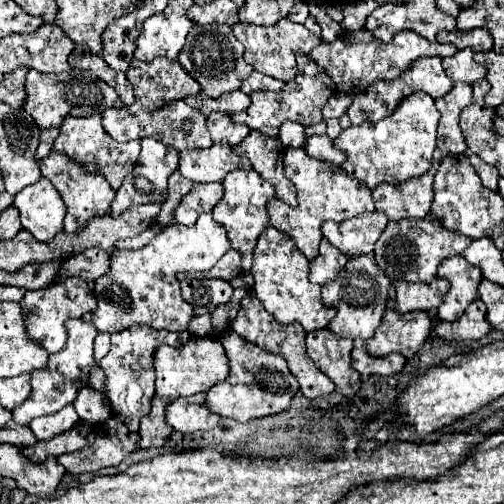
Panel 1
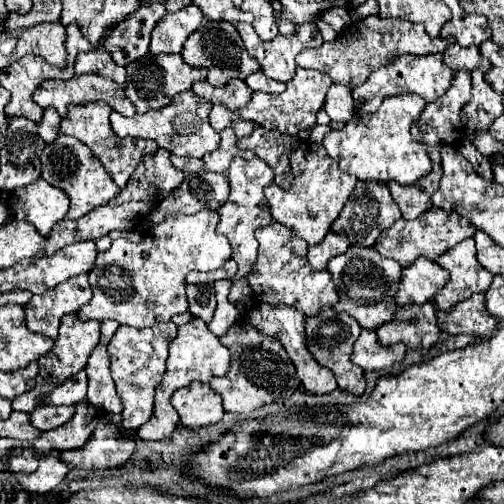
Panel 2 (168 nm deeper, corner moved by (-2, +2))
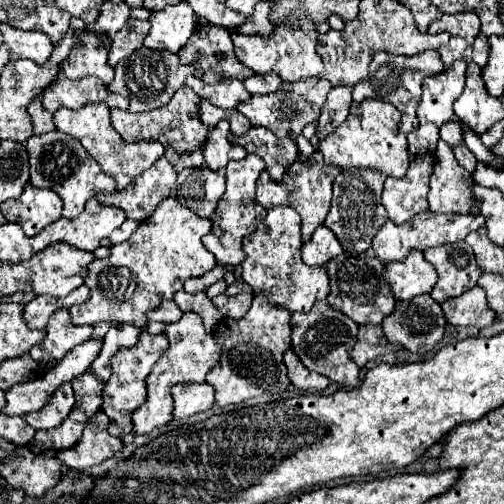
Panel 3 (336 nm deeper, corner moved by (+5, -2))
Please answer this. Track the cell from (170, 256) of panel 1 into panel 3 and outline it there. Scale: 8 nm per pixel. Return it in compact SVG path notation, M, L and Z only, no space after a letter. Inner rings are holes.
M168 197L164 199L152 217L130 235L128 241L114 245L110 251L110 257L106 259L94 259L92 265L88 265L88 277L84 279L84 285L90 289L90 299L78 307L78 311L70 309L72 321L76 325L96 325L98 321L110 321L110 323L130 323L136 327L146 327L148 319L146 313L156 309L160 301L172 299L178 289L182 289L184 281L188 277L200 277L200 273L210 271L216 265L214 255L202 245L202 237L210 231L212 221L196 217L196 213L188 213L184 205L180 205L178 199Z

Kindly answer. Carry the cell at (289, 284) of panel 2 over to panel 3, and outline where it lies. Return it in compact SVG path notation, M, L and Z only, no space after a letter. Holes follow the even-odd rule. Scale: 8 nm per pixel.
M272 207L272 209L268 209L268 215L258 225L256 233L250 233L242 241L242 249L246 253L246 259L242 261L242 279L244 279L244 283L252 287L254 295L264 295L274 305L286 307L288 311L308 313L312 309L314 301L322 301L322 299L328 297L330 285L328 285L326 267L308 267L300 257L300 247L302 247L300 215L290 207Z

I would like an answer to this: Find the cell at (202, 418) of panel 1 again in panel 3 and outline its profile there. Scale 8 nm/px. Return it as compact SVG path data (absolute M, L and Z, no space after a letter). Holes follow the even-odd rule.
M178 383L172 387L174 417L186 419L214 405L214 389L208 383Z

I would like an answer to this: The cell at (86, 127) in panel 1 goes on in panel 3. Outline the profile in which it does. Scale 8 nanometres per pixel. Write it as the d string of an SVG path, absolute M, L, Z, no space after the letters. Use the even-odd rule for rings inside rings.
M86 105L86 107L76 109L76 111L62 107L54 113L54 123L56 123L58 131L76 137L84 145L84 149L102 165L102 169L116 177L118 189L124 189L136 175L146 171L156 159L160 159L164 155L164 145L160 145L158 141L126 143L116 133L116 129L112 129L110 109L106 105Z

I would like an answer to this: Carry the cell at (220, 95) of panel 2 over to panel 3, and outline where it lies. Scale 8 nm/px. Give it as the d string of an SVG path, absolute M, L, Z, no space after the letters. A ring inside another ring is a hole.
M188 77L186 83L204 99L208 99L212 105L222 107L222 109L234 109L238 103L250 101L250 93L244 89L244 83L238 79L224 79L218 83L204 83L198 77Z

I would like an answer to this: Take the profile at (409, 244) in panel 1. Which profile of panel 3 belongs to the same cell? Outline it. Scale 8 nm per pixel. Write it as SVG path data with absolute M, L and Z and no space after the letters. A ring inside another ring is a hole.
M424 211L418 213L416 217L412 217L410 221L396 225L392 221L386 221L380 231L374 235L372 239L372 249L376 251L378 259L382 263L388 261L402 261L406 259L406 255L410 253L410 249L428 249L428 247L438 247L444 243L452 243L452 241L460 241L464 239L470 231L476 231L478 227L484 225L484 217L482 215L440 215L440 213L432 213L432 211Z

